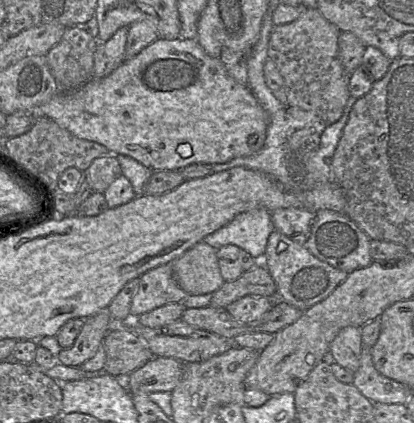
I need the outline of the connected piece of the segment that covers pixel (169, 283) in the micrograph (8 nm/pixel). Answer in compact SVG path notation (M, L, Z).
M170 263L146 271L130 305L131 318L169 303L182 302L188 295L177 283Z

